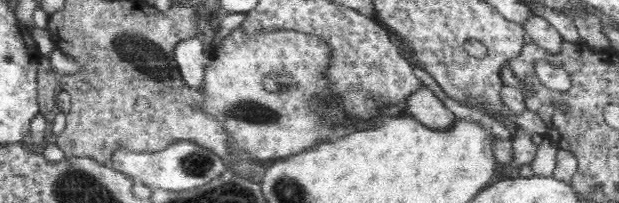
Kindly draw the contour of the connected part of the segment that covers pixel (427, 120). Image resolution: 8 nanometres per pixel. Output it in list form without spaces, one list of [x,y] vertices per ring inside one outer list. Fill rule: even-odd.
[[[417,88],[405,102],[405,112],[427,128],[447,129],[453,124],[453,113],[430,89]]]

